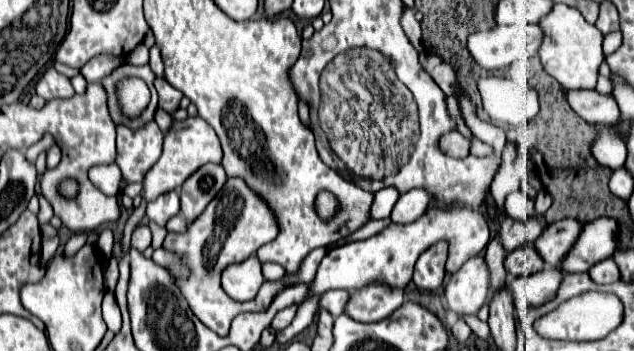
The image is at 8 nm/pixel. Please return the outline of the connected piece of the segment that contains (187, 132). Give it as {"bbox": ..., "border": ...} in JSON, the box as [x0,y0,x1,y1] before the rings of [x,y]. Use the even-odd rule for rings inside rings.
{"bbox":[143,116,223,202],"border":[[[195,116],[195,118],[185,118],[181,122],[173,122],[173,128],[165,134],[165,142],[163,142],[163,154],[161,158],[155,162],[155,166],[147,172],[145,182],[143,182],[143,198],[147,202],[159,198],[161,194],[167,194],[171,190],[179,190],[181,184],[195,172],[199,170],[203,164],[221,164],[223,160],[223,150],[219,144],[219,138],[215,134],[215,130],[203,122],[203,118]]]}

